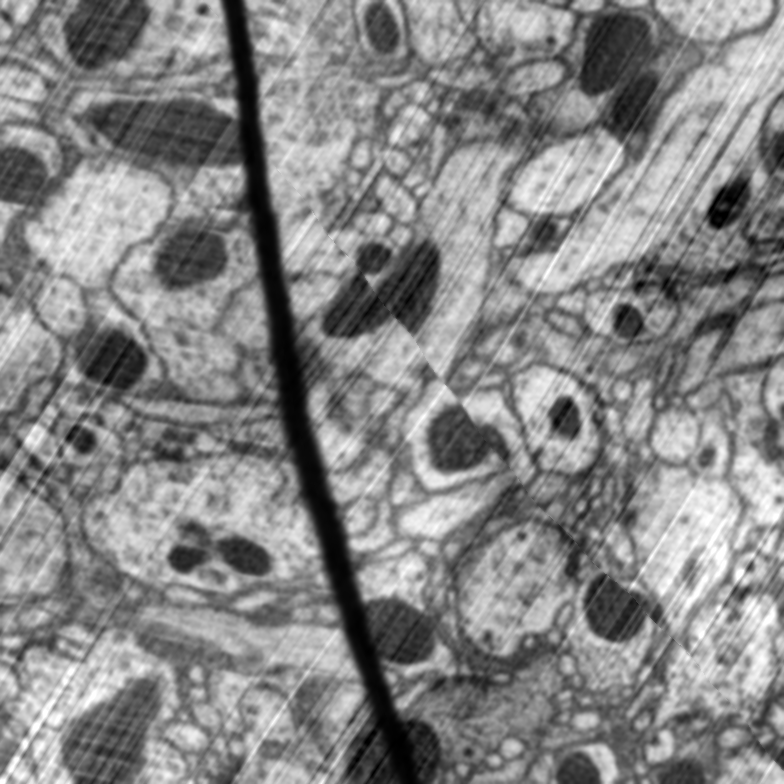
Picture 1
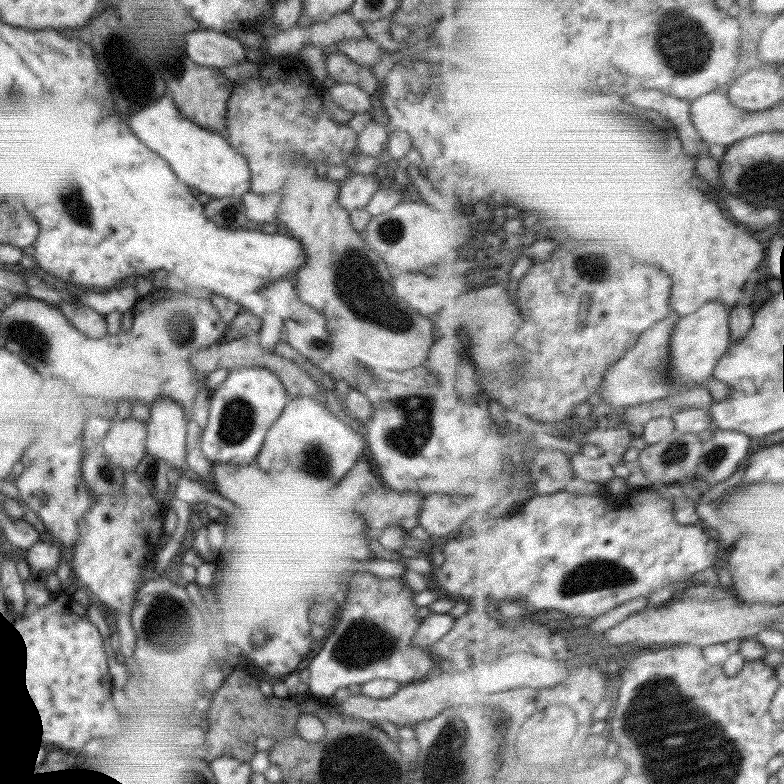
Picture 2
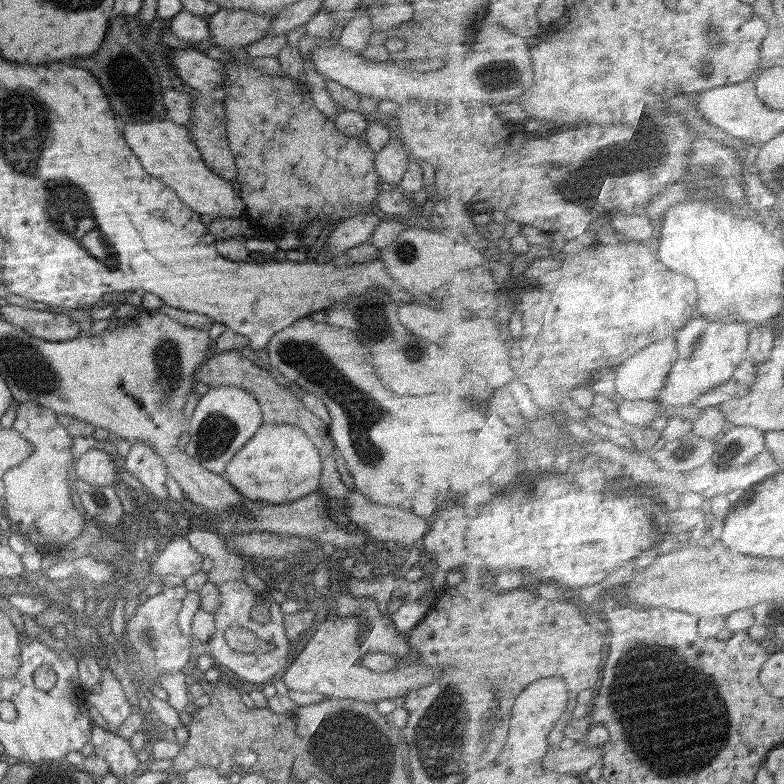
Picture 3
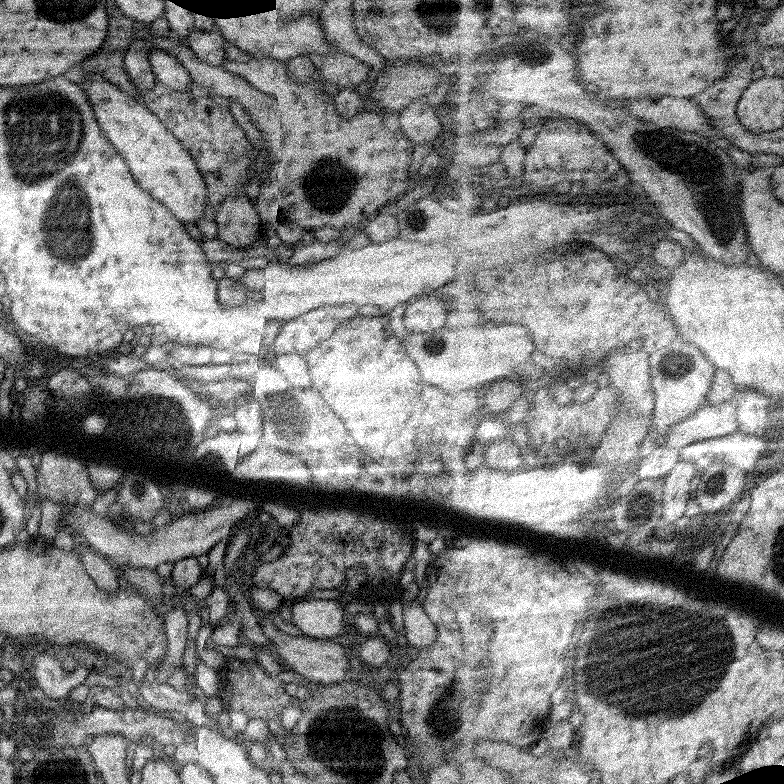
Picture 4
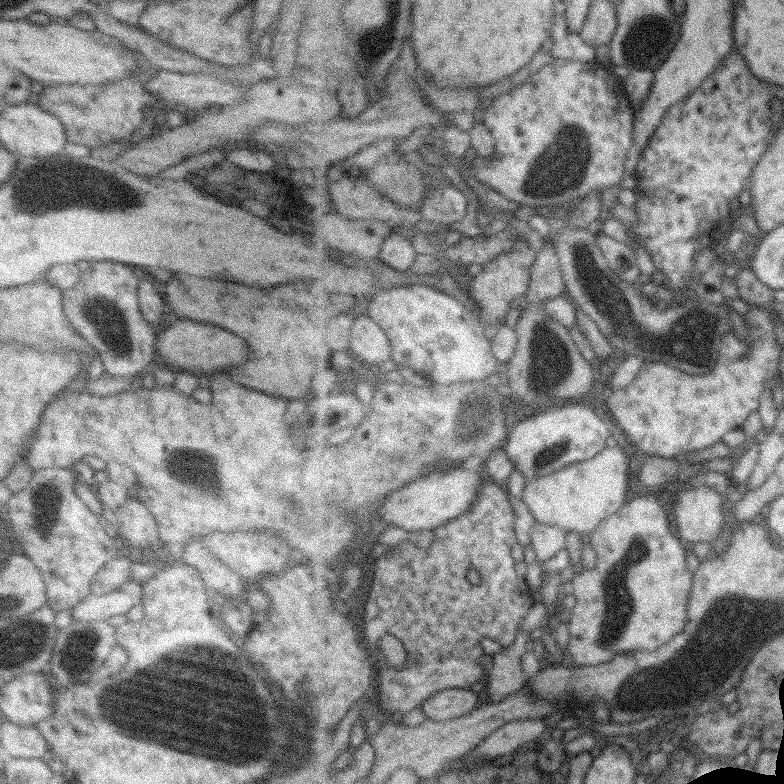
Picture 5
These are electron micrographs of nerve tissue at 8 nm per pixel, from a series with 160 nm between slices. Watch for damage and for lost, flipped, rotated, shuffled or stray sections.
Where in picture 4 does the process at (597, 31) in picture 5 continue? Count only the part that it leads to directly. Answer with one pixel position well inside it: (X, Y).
(210, 48)

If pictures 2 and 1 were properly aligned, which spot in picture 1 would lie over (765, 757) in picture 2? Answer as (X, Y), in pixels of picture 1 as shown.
(36, 736)

